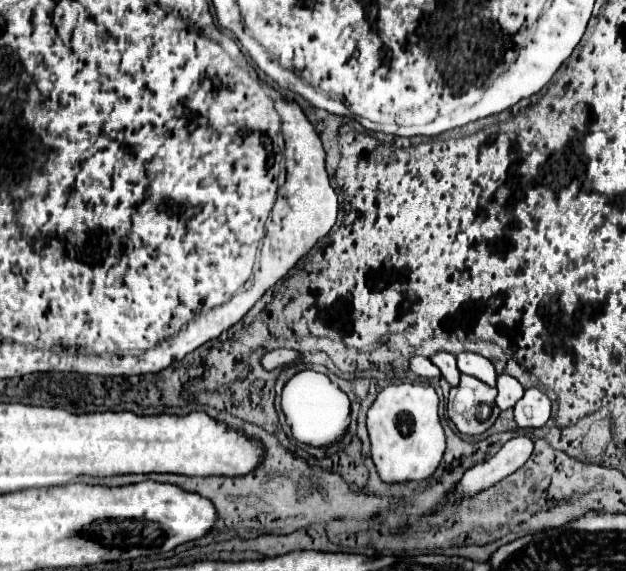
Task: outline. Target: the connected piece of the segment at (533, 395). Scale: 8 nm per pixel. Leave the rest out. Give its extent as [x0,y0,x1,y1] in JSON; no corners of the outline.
[514,388,550,428]

